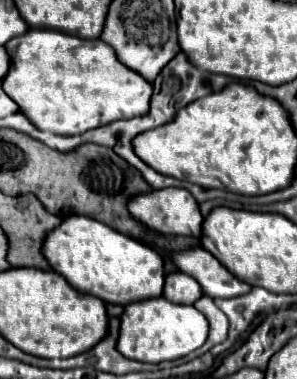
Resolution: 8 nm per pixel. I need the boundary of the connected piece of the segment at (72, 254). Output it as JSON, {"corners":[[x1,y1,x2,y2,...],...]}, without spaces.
{"corners":[[68,216,46,236,44,256,52,270,62,274,76,290,92,294,108,304,128,306,162,296,166,278,162,256,148,244,128,238,94,218]]}

